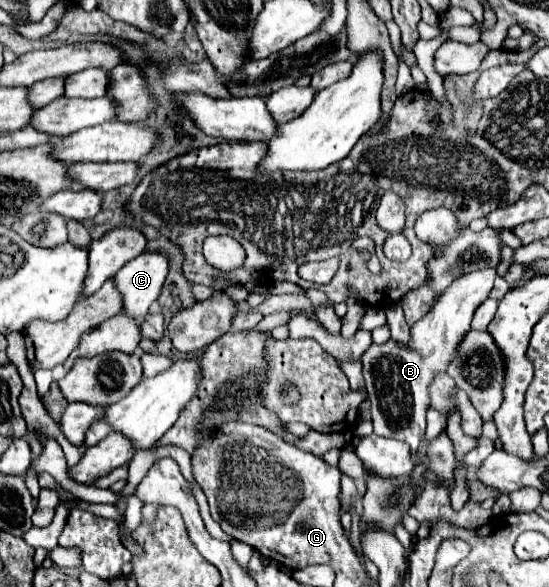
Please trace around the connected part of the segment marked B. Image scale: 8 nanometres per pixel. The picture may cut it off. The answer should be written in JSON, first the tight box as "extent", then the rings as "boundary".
{"extent":[362,268,496,454],"boundary":[[[484,268],[474,272],[464,272],[436,298],[430,312],[418,320],[412,328],[412,340],[408,346],[388,340],[386,344],[372,344],[362,356],[362,374],[366,382],[368,400],[372,404],[372,422],[378,436],[388,436],[410,444],[412,454],[416,454],[420,440],[426,430],[426,410],[430,406],[428,384],[434,372],[444,372],[454,348],[462,336],[470,330],[474,310],[488,298],[496,269]]]}

